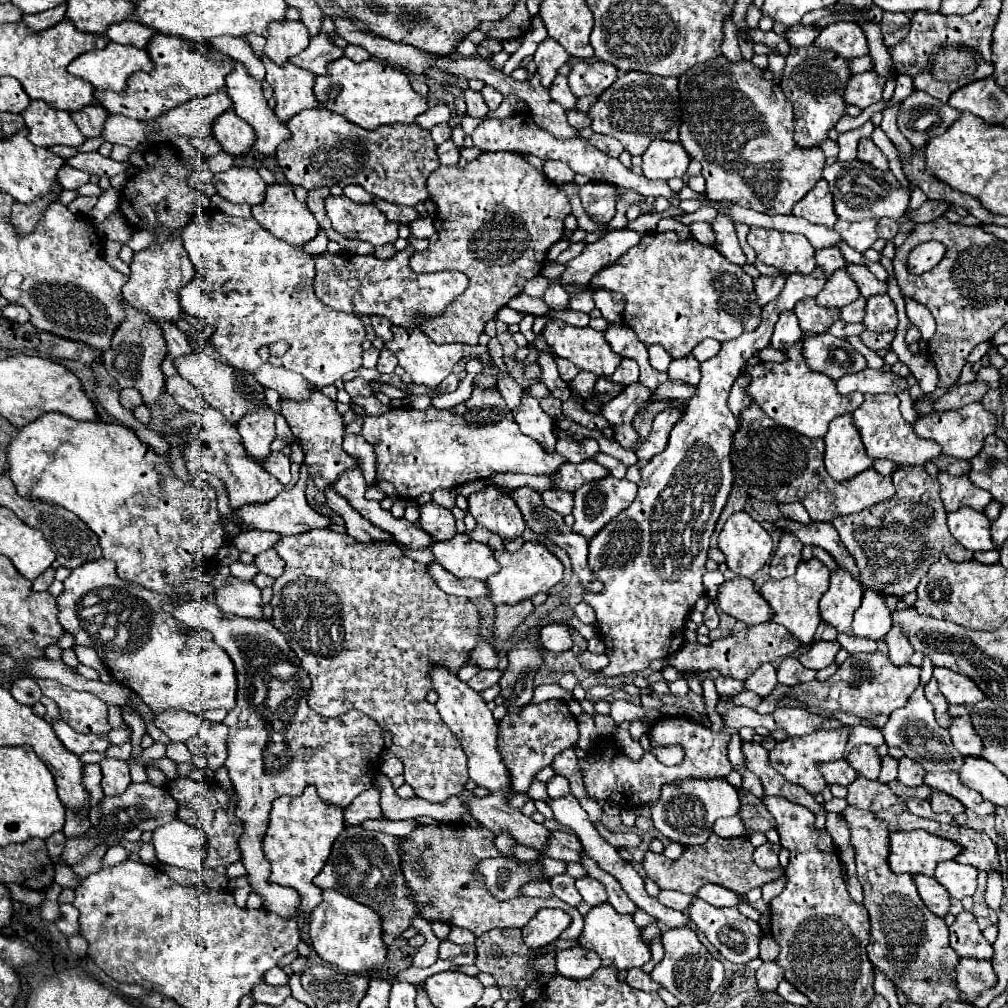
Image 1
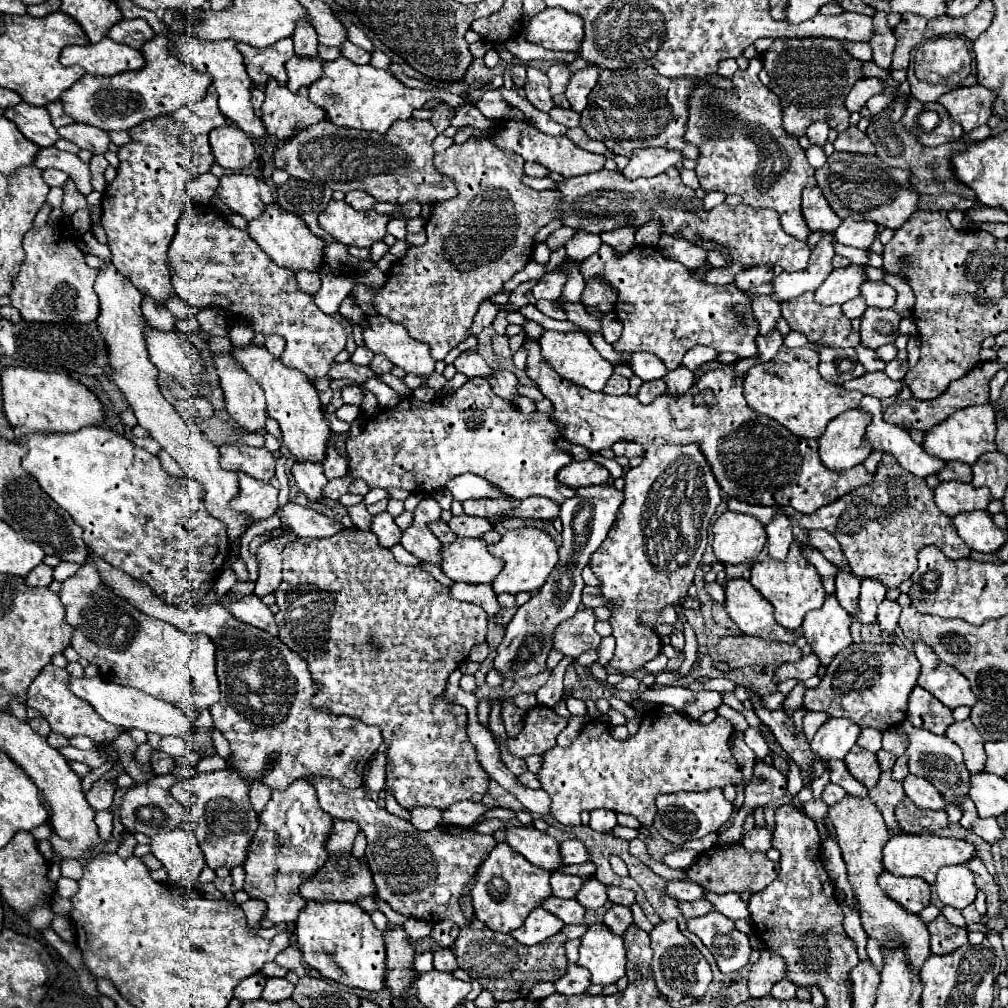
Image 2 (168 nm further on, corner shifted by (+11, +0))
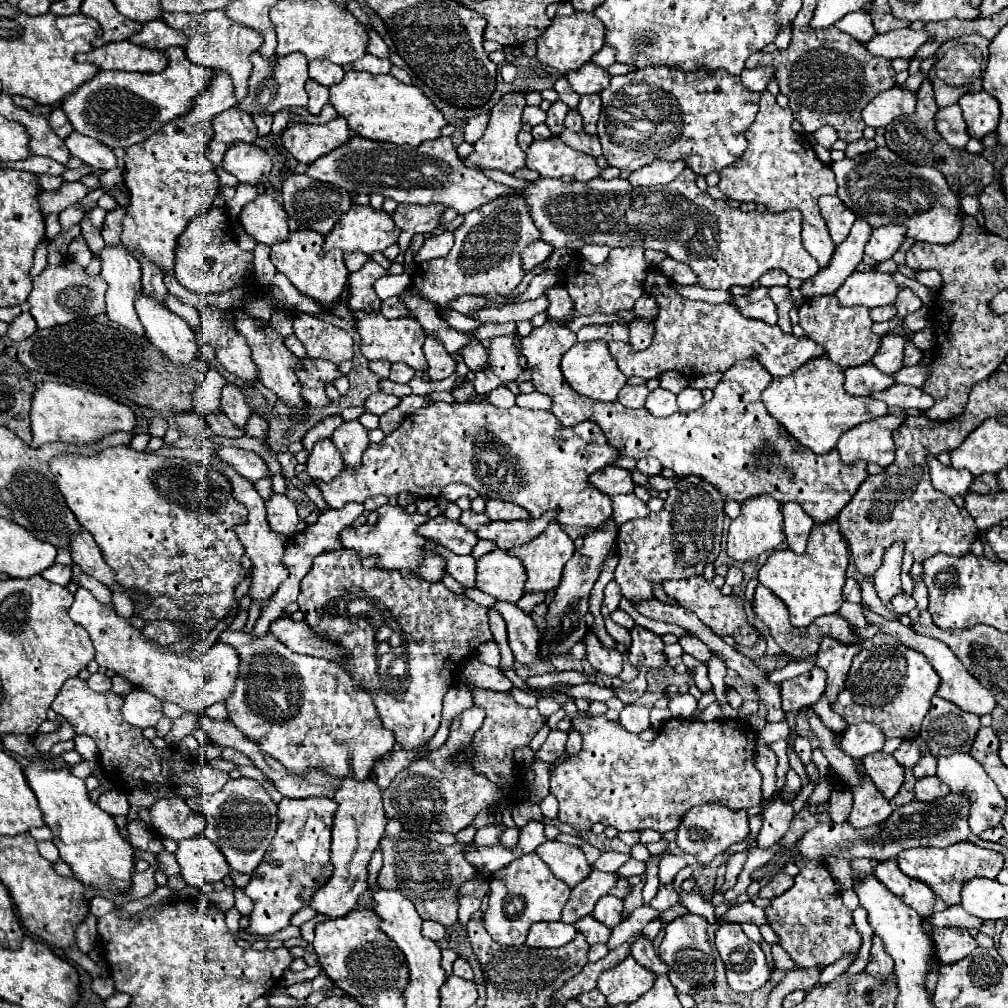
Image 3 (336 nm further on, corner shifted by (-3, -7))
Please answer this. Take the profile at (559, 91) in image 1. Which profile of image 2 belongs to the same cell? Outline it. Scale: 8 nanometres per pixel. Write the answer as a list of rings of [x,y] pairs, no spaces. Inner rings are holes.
[[[556,63],[556,65],[552,65],[552,67],[548,69],[548,79],[550,79],[550,93],[552,93],[552,97],[566,91],[568,77],[570,77],[570,71],[568,71],[566,63]]]

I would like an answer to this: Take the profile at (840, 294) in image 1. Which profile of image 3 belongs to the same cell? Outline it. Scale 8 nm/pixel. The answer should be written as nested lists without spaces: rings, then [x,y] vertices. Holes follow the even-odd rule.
[[[854,272],[846,278],[846,282],[838,288],[836,298],[842,306],[856,306],[862,304],[866,308],[888,306],[894,304],[902,286],[896,284],[892,274],[886,272]]]

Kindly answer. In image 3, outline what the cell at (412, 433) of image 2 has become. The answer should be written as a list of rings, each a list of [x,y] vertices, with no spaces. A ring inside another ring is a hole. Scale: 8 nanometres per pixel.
[[[434,402],[426,408],[420,408],[416,414],[412,416],[406,416],[404,422],[400,424],[398,430],[394,430],[390,436],[386,436],[380,444],[374,444],[370,442],[370,446],[366,448],[364,456],[362,456],[362,464],[360,468],[344,468],[340,472],[340,476],[336,476],[336,480],[330,480],[330,482],[316,482],[316,486],[320,488],[326,504],[334,510],[342,508],[344,504],[348,502],[364,502],[372,496],[378,496],[378,494],[384,494],[384,496],[392,496],[392,494],[400,494],[400,492],[410,492],[414,496],[438,496],[440,490],[446,486],[446,484],[452,484],[452,482],[462,482],[462,484],[468,484],[470,488],[474,488],[480,496],[484,498],[496,498],[496,500],[504,500],[504,502],[512,502],[512,504],[518,504],[522,508],[526,508],[532,518],[540,518],[544,512],[548,510],[554,510],[558,514],[558,522],[560,524],[568,524],[568,526],[580,526],[580,528],[600,528],[610,516],[612,516],[612,500],[608,494],[604,492],[598,492],[592,484],[590,484],[590,474],[604,468],[604,466],[610,466],[614,460],[620,458],[620,452],[616,452],[616,448],[612,448],[608,444],[608,440],[604,438],[604,432],[602,432],[602,438],[600,438],[600,426],[586,420],[586,422],[580,422],[572,428],[560,428],[558,420],[548,412],[548,410],[524,410],[524,408],[508,408],[508,410],[500,410],[496,406],[492,406],[490,402],[464,402],[464,404],[446,404],[446,402]]]

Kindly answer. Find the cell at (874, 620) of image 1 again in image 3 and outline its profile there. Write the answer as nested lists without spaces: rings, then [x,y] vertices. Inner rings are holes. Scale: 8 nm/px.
[[[904,542],[892,544],[884,552],[884,560],[880,564],[880,570],[872,574],[874,588],[882,602],[890,602],[900,590],[900,566],[902,566],[902,554],[904,554]]]

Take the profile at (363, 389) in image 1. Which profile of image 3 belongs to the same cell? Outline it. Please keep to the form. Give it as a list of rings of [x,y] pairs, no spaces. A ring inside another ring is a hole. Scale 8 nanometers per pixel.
[[[376,392],[372,394],[368,400],[366,400],[366,410],[376,414],[376,416],[382,416],[384,412],[396,408],[400,404],[400,398],[398,396],[392,396],[392,394],[384,394],[384,392]]]

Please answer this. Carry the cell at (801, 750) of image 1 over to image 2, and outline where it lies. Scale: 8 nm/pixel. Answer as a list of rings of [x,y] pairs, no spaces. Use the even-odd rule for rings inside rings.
[[[828,719],[810,741],[812,751],[822,759],[844,759],[860,735],[860,727],[850,719]]]

